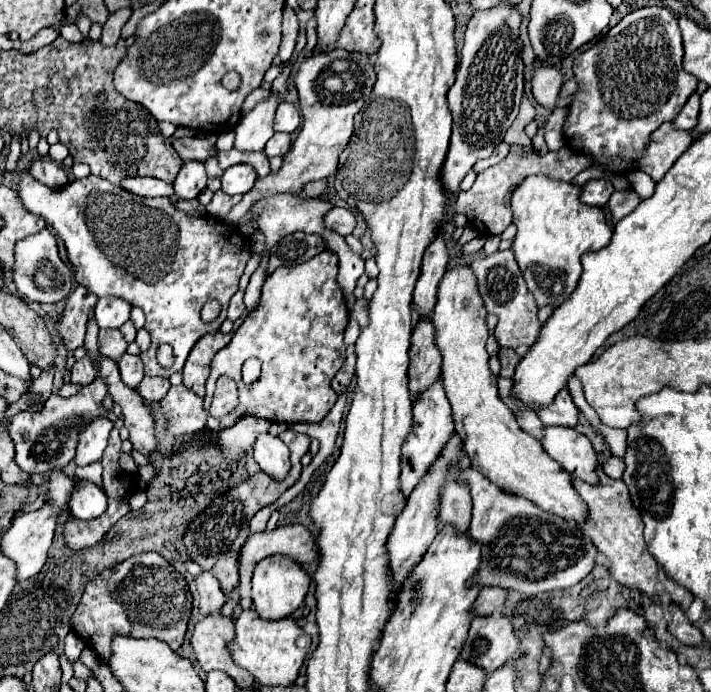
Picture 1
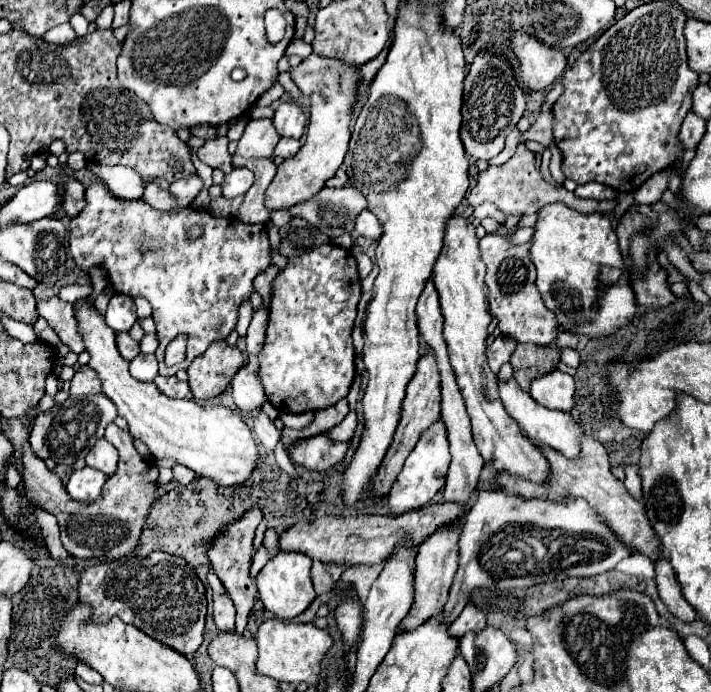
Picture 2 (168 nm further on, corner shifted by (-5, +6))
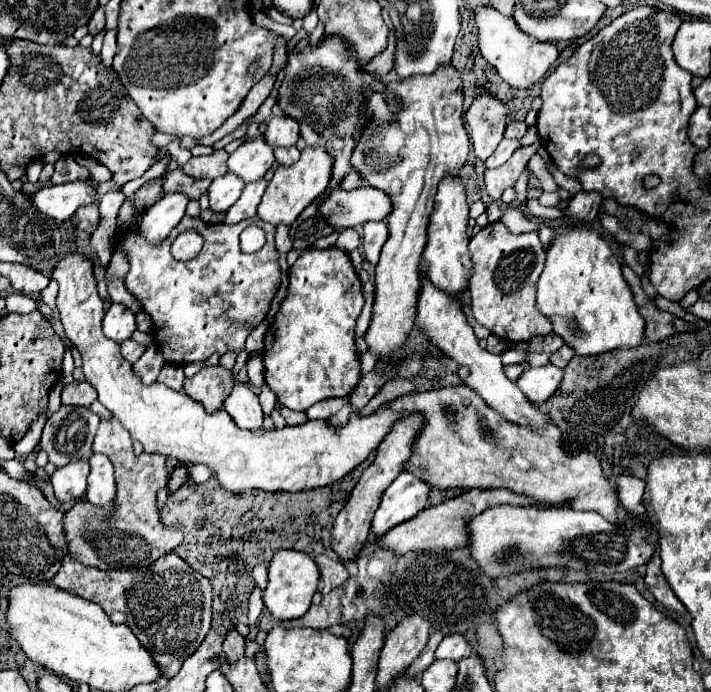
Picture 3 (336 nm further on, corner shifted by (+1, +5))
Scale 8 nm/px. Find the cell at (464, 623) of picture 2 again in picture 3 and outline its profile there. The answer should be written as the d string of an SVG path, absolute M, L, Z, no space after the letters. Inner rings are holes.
M463 635L445 637L435 651L437 659L449 659L449 661L459 661L461 657L469 657L469 655L471 655L471 647Z

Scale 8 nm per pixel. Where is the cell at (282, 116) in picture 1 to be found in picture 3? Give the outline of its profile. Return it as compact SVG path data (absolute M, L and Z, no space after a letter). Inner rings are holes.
M271 117L267 131L265 131L265 141L275 149L275 147L293 147L299 139L299 123L293 121L291 117Z

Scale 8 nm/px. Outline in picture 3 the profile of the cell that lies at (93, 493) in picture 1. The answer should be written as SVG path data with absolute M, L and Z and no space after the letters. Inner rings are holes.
M73 461L65 467L59 467L49 477L49 481L55 489L55 497L61 503L83 497L83 493L87 489L87 475L89 475L89 463L87 461Z

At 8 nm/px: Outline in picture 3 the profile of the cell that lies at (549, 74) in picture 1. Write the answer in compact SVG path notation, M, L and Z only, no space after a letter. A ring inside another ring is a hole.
M475 7L473 15L475 15L475 23L477 23L477 45L479 45L483 59L489 65L493 65L497 69L497 73L513 87L519 87L519 89L531 87L547 73L547 69L559 57L557 47L553 43L529 41L529 35L525 35L517 29L513 17L501 15L493 7Z

